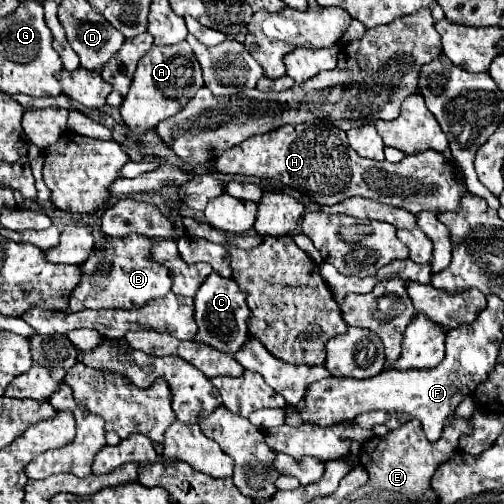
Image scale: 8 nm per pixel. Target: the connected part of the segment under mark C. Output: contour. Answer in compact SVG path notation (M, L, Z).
M212 271L206 283L196 293L194 307L196 307L194 319L198 325L198 333L194 337L196 341L208 343L224 353L236 353L242 347L244 339L248 337L248 319L252 313L250 307L246 305L246 295L238 289L234 279L220 277L216 271Z

